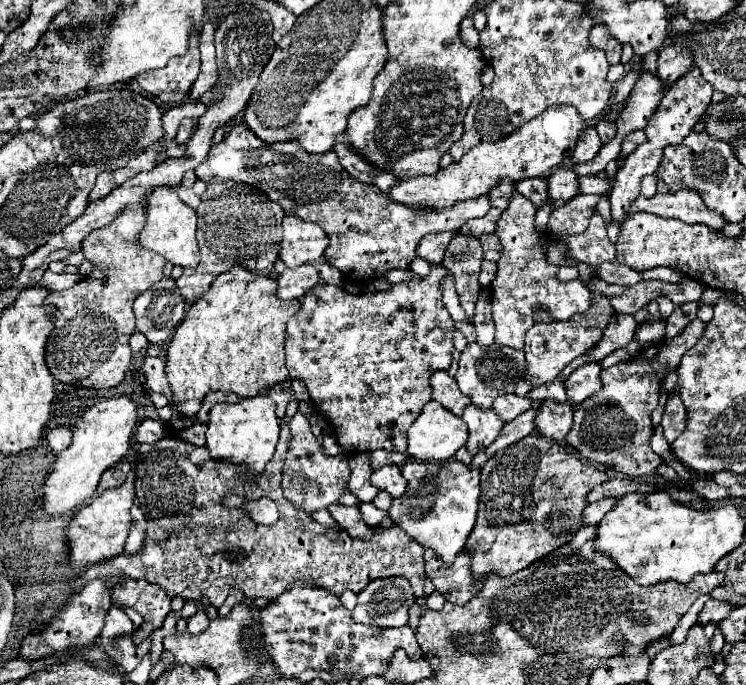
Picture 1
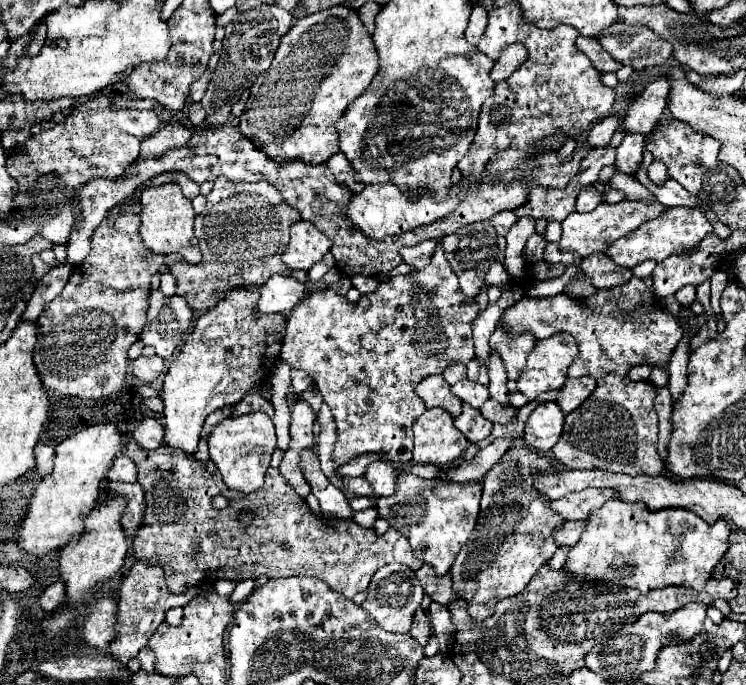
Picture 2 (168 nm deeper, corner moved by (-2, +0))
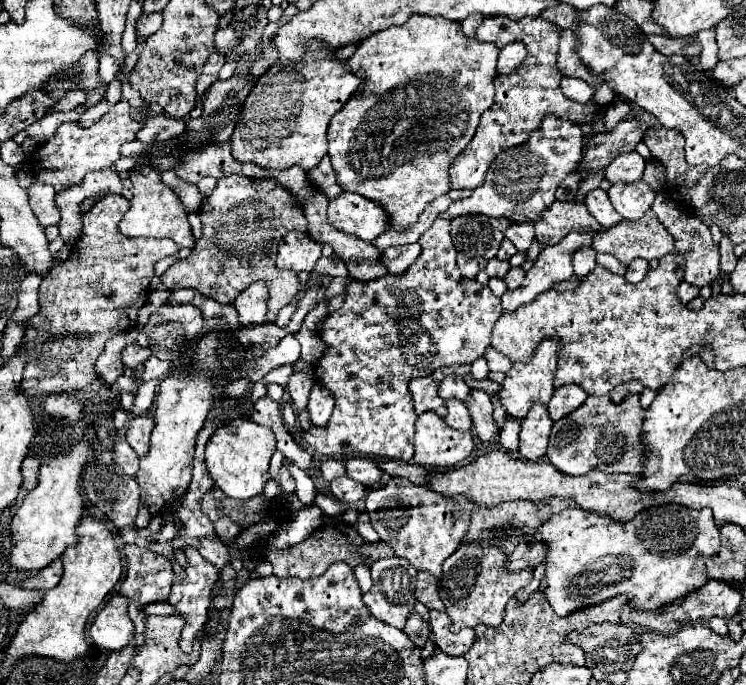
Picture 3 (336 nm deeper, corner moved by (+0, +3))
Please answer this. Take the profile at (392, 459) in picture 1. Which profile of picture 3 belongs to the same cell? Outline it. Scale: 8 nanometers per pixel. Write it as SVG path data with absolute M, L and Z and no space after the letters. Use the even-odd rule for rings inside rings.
M330 458L330 460L324 460L320 464L320 476L324 482L330 482L334 478L340 478L346 474L346 466L344 466L344 460L342 458Z

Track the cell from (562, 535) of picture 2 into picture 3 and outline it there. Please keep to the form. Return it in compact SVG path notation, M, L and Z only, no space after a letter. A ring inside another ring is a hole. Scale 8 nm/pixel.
M526 542L518 544L516 550L508 558L508 568L510 570L520 570L522 566L538 566L548 552L546 542Z

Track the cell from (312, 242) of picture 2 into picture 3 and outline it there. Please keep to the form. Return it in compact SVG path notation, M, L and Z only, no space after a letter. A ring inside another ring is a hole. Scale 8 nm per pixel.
M288 232L278 244L278 268L288 268L294 272L310 272L322 252L322 244L314 242L306 232Z

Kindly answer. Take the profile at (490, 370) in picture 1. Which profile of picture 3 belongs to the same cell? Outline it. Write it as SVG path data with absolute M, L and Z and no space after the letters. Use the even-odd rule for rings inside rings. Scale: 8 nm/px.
M446 376L442 382L440 382L440 388L438 388L438 394L444 398L444 400L462 400L466 402L470 398L470 386L462 380L462 378L456 378L456 376Z

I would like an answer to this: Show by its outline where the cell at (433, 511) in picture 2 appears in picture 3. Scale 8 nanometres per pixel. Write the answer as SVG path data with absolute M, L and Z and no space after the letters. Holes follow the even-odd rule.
M398 476L390 478L384 488L370 490L366 498L366 512L380 540L390 542L396 556L406 558L416 570L426 570L436 578L442 574L444 560L462 544L474 508L476 504L464 494L442 496L428 486L416 486Z

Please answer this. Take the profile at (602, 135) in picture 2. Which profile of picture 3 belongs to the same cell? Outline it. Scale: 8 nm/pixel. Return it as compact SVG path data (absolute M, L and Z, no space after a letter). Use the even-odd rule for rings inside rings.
M616 96L616 98L606 106L606 110L604 110L604 114L602 114L606 130L612 130L622 118L628 116L628 112L630 112L630 106L628 106L622 98Z

